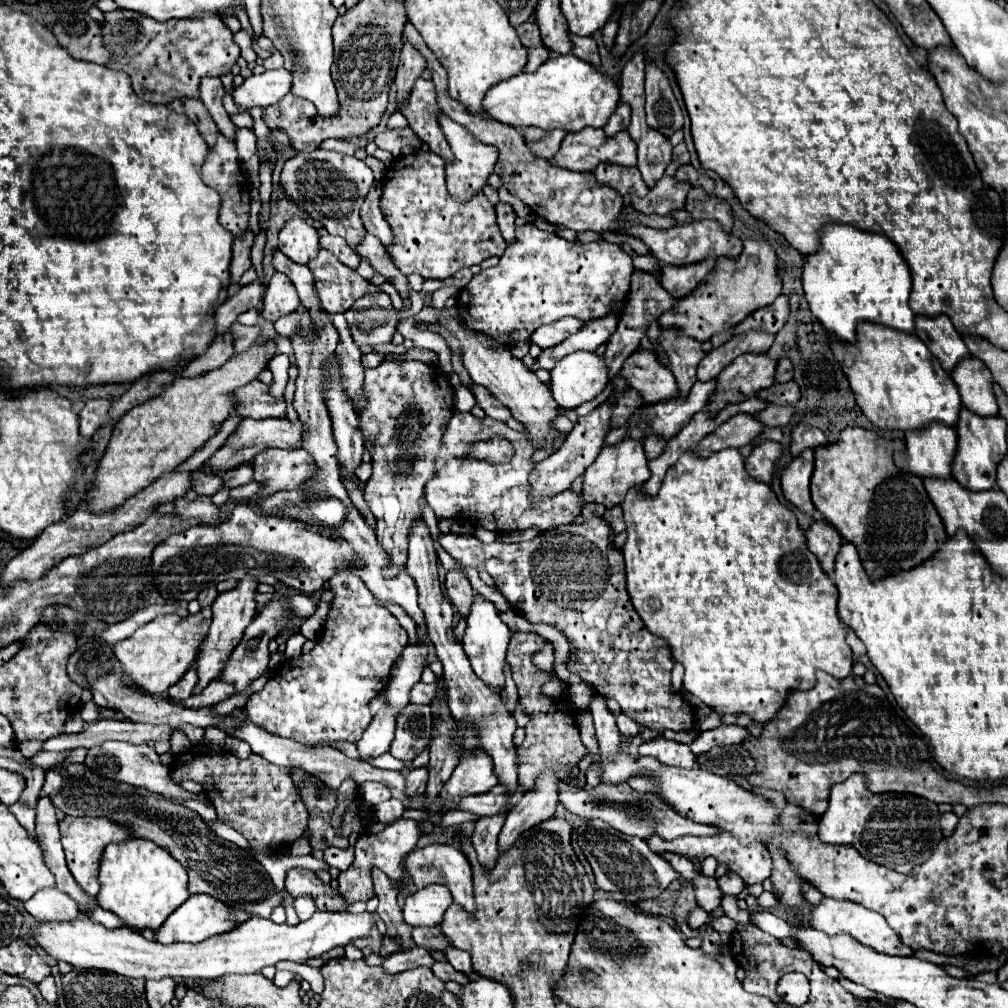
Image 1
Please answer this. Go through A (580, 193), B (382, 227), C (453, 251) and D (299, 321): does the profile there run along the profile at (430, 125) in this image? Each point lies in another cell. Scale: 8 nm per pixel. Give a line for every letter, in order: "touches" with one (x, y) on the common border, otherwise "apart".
A: touches (435, 95)
B: apart
C: touches (438, 154)
D: apart

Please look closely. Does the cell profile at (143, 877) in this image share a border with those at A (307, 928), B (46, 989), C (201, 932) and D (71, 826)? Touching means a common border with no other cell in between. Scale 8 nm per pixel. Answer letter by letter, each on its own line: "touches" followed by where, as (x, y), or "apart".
A: touches (131, 927)
B: apart
C: touches (172, 912)
D: touches (100, 860)

